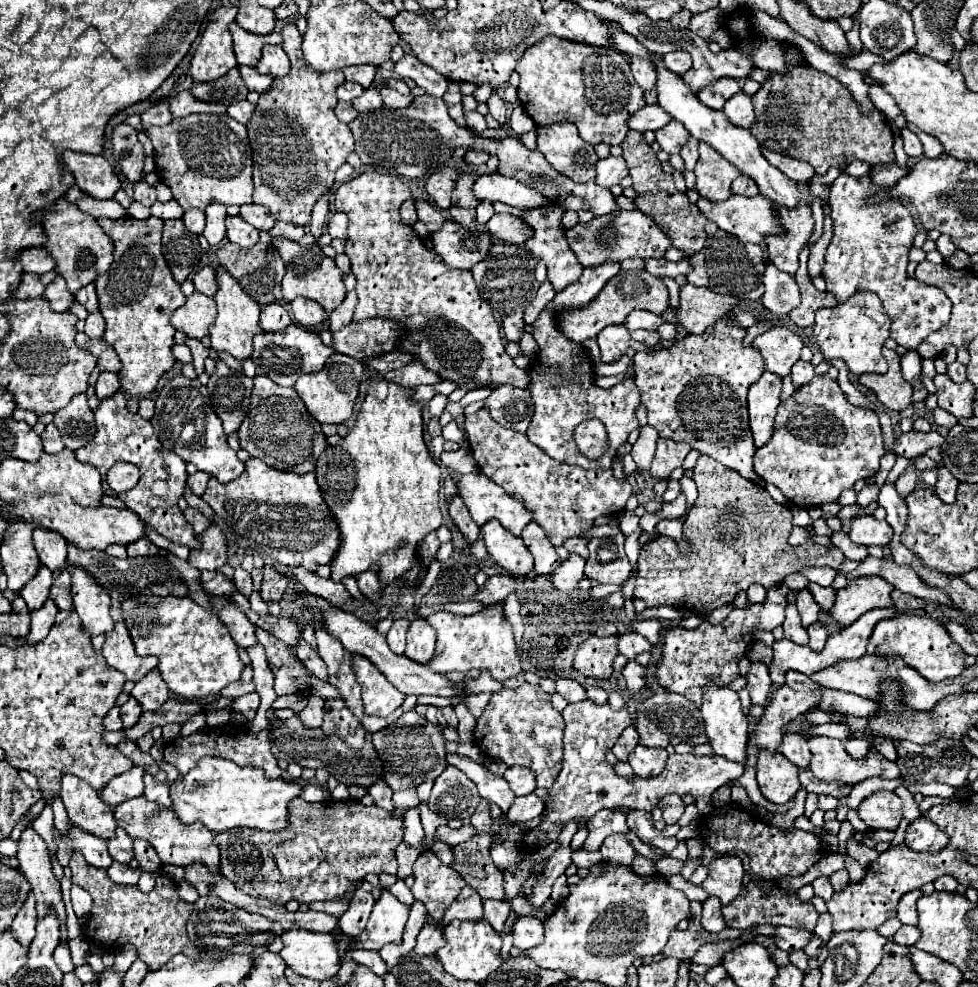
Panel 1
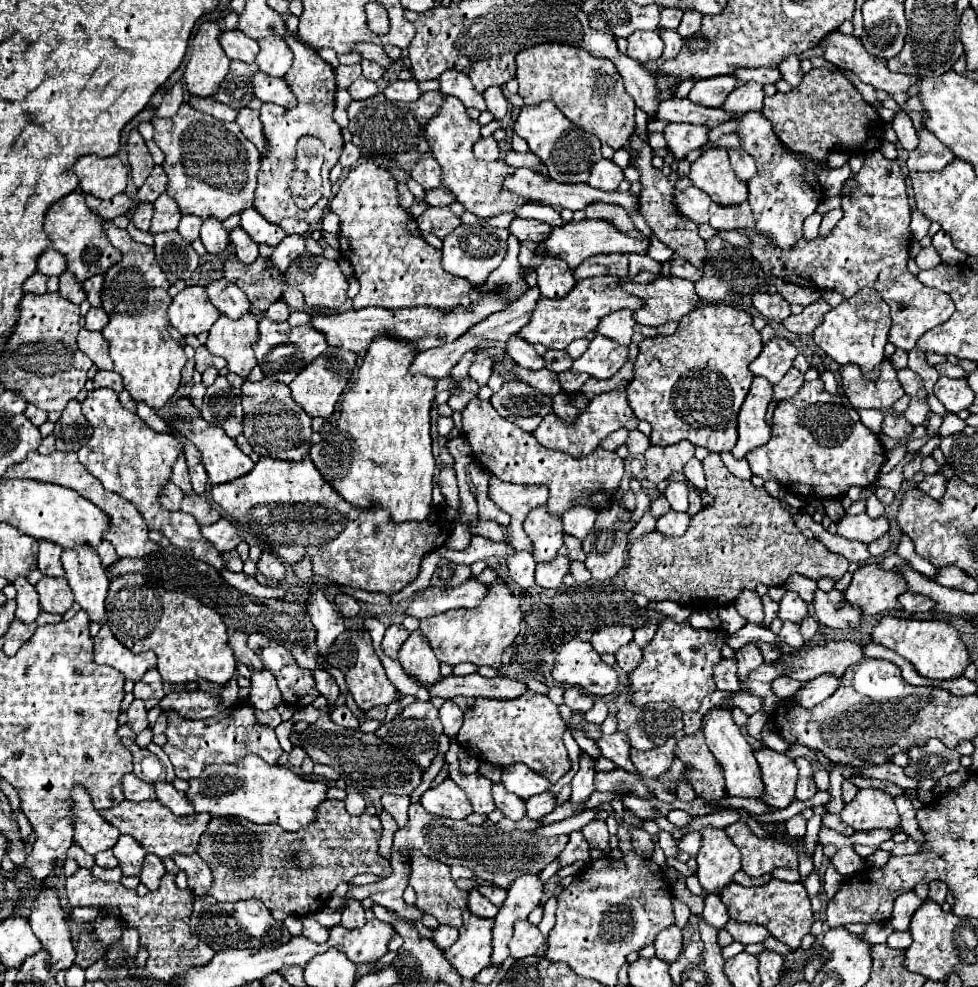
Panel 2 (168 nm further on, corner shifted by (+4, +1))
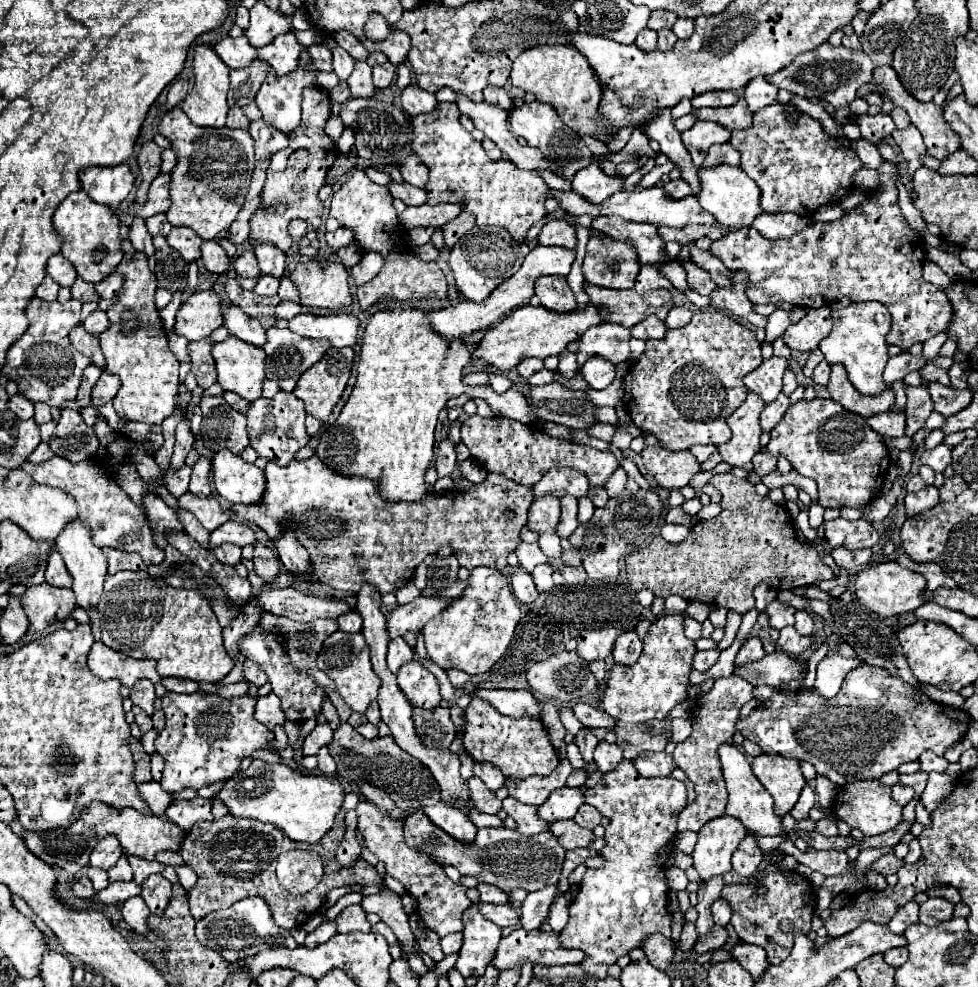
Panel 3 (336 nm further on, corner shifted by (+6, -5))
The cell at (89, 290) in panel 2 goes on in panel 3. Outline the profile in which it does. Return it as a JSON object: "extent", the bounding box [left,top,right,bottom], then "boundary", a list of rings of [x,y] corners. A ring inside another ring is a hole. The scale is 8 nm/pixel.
{"extent":[95,270,125,298],"boundary":[[[115,270],[115,272],[111,272],[107,278],[103,278],[101,282],[97,282],[95,288],[97,288],[97,292],[99,292],[101,298],[113,298],[113,296],[121,290],[123,280],[125,280],[125,278]]]}

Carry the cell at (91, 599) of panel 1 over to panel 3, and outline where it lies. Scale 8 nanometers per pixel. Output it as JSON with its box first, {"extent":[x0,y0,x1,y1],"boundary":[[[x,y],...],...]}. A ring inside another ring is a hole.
{"extent":[55,520,107,608],"boundary":[[[81,520],[69,522],[69,526],[65,526],[65,528],[61,530],[61,534],[57,536],[55,548],[57,548],[59,554],[63,556],[63,560],[65,560],[65,564],[67,564],[67,570],[69,570],[69,574],[73,576],[73,586],[71,586],[71,588],[73,588],[73,592],[75,592],[77,606],[81,606],[81,608],[97,606],[99,596],[101,596],[101,592],[103,592],[103,580],[105,580],[105,576],[107,576],[107,558],[105,558],[103,550],[93,544],[89,528],[85,528],[85,526],[81,524]]]}

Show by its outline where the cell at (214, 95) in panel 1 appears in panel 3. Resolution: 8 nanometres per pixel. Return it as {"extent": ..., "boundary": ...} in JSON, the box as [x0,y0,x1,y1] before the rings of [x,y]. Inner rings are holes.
{"extent":[229,58,269,106],"boundary":[[[255,58],[251,66],[231,72],[231,88],[229,88],[229,106],[245,106],[255,100],[257,88],[267,78],[269,64],[265,60]]]}

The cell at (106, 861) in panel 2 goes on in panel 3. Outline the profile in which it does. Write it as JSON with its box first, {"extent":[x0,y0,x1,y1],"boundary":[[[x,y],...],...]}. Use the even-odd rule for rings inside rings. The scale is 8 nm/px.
{"extent":[109,856,133,882],"boundary":[[[121,856],[119,862],[115,864],[115,868],[109,870],[109,880],[111,880],[111,882],[117,882],[117,880],[121,880],[121,882],[131,882],[131,880],[133,880],[133,872],[131,872],[131,866],[129,866],[129,862],[127,862],[125,856]]]}

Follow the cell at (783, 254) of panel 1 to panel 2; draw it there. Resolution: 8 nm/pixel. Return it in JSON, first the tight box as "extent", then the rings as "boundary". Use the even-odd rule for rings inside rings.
{"extent":[737,112,821,250],"boundary":[[[751,112],[739,118],[737,134],[741,136],[743,150],[749,152],[757,162],[757,176],[751,178],[747,186],[747,200],[755,216],[755,230],[759,234],[767,234],[767,242],[771,246],[789,250],[791,246],[795,246],[797,240],[803,238],[803,220],[815,212],[821,200],[821,186],[813,170],[803,168],[793,154],[787,154],[779,148],[781,142],[763,114]]]}

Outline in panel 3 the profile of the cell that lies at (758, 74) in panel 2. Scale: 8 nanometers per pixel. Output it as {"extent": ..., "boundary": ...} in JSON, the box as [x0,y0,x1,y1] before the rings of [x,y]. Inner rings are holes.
{"extent":[767,42,893,108],"boundary":[[[825,42],[823,46],[817,46],[817,50],[797,56],[797,60],[789,64],[789,68],[783,68],[781,72],[767,76],[767,80],[775,84],[777,88],[791,90],[805,98],[823,98],[823,100],[829,100],[833,106],[841,108],[841,106],[849,106],[857,98],[855,94],[863,84],[873,82],[875,68],[891,66],[891,62],[893,62],[893,56],[865,54],[863,50],[849,50],[845,46],[837,48]]]}

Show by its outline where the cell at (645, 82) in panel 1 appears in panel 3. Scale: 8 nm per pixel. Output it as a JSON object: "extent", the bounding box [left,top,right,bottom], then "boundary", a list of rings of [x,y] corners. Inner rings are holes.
{"extent":[635,28,657,52],"boundary":[[[649,28],[641,30],[641,32],[637,34],[635,44],[637,44],[641,50],[651,52],[653,48],[657,48],[657,32],[655,32],[655,30],[649,30]]]}

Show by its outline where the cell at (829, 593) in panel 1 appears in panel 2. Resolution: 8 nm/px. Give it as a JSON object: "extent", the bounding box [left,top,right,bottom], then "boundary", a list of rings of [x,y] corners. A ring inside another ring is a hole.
{"extent":[813,588,861,630],"boundary":[[[835,588],[831,592],[817,590],[813,608],[815,608],[815,618],[829,628],[841,628],[841,630],[855,628],[861,620],[861,610],[857,606],[847,604],[843,592]]]}

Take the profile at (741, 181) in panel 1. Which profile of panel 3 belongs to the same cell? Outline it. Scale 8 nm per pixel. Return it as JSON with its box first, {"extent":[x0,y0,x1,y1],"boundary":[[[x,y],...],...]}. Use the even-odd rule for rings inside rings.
{"extent":[701,144,739,168],"boundary":[[[713,144],[701,164],[701,168],[709,168],[711,166],[711,158],[713,164],[729,164],[729,166],[739,166],[739,152],[731,148],[731,144]]]}

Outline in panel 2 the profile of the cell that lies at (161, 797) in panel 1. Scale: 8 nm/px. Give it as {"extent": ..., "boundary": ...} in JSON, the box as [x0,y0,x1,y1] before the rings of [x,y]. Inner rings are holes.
{"extent":[153,782,195,816],"boundary":[[[157,782],[157,784],[153,784],[153,786],[155,786],[157,800],[159,800],[163,806],[167,806],[173,814],[177,814],[177,816],[195,814],[193,806],[187,802],[185,794],[179,792],[179,790],[175,790],[173,784],[169,784],[169,782]]]}

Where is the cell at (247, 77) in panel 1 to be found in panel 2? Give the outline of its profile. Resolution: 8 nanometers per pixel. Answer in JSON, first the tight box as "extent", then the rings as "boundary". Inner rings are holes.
{"extent":[253,72,297,108],"boundary":[[[263,72],[253,74],[253,94],[261,102],[273,102],[285,108],[293,108],[297,102],[283,78],[273,78]]]}

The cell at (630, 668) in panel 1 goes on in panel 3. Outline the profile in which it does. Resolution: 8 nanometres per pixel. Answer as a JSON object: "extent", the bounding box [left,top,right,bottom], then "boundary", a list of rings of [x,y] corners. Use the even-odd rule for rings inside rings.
{"extent":[613,630,641,664],"boundary":[[[635,630],[621,632],[617,636],[617,644],[613,646],[613,658],[617,664],[635,664],[635,660],[641,654],[641,640],[635,634]]]}

